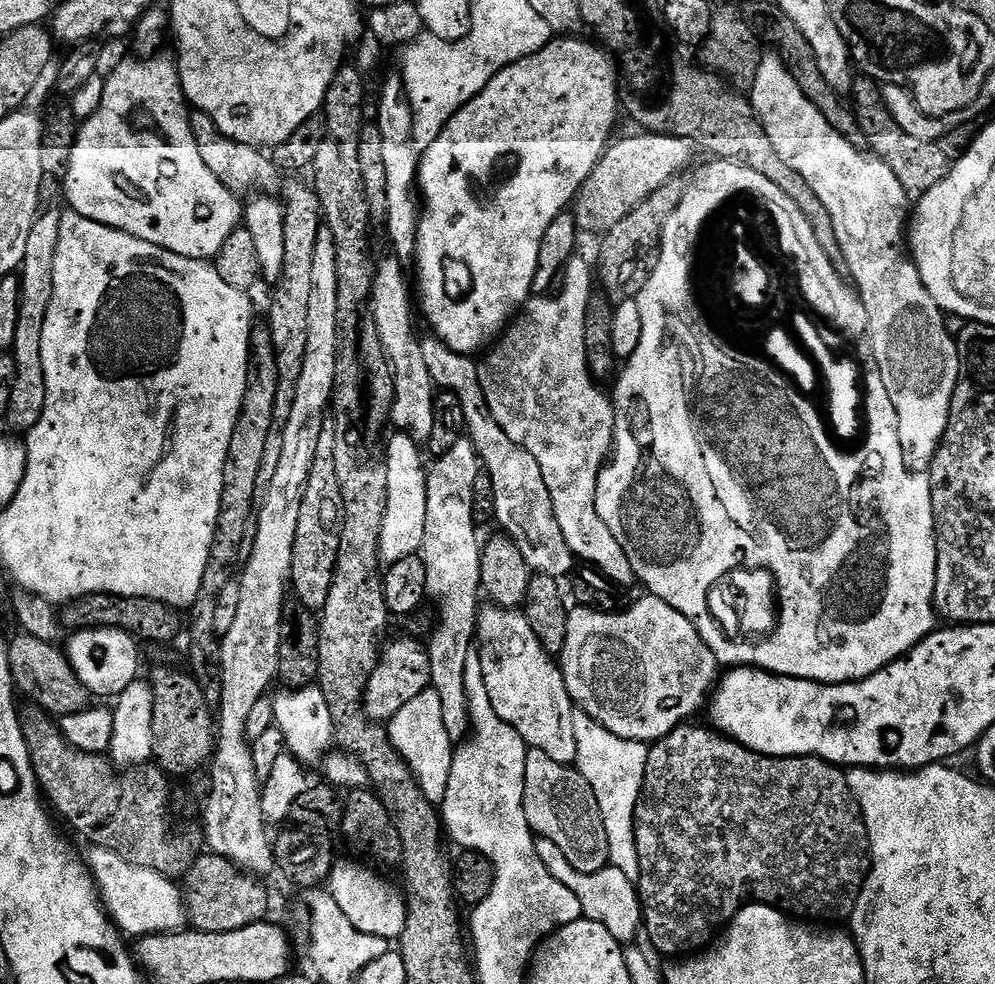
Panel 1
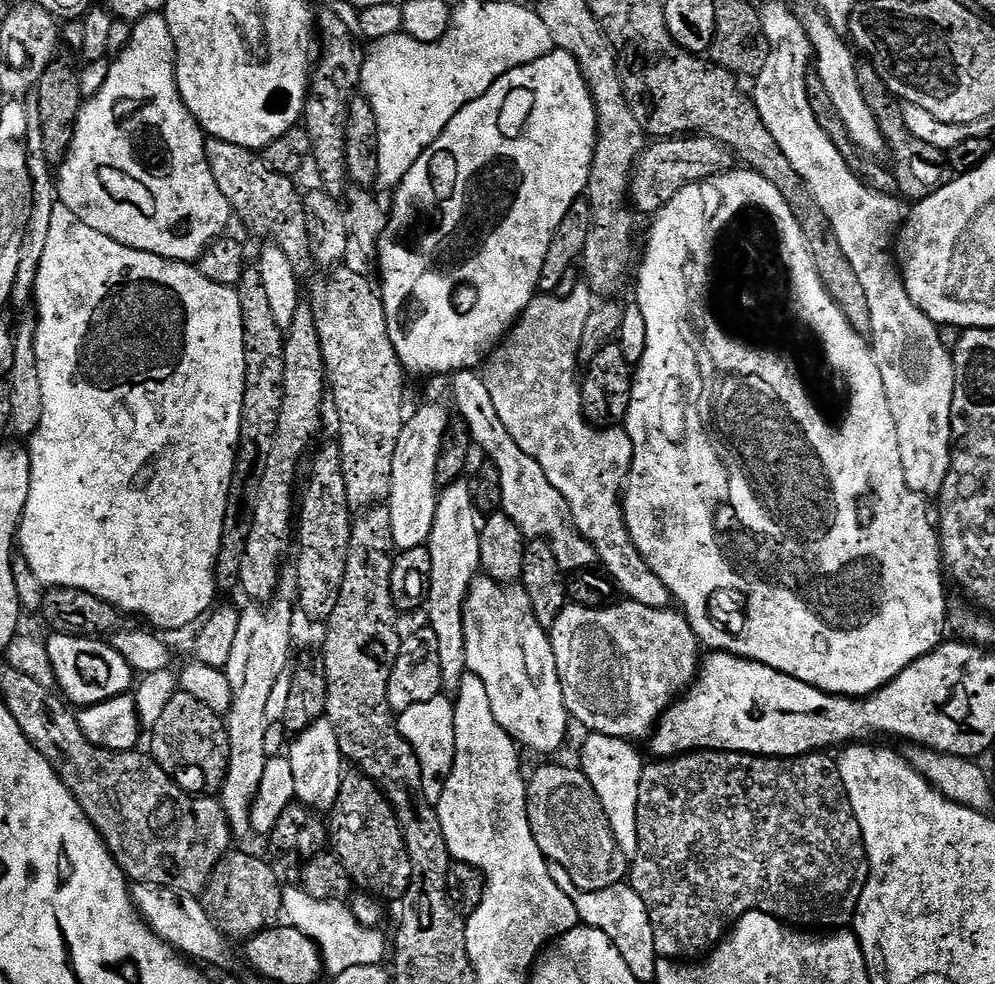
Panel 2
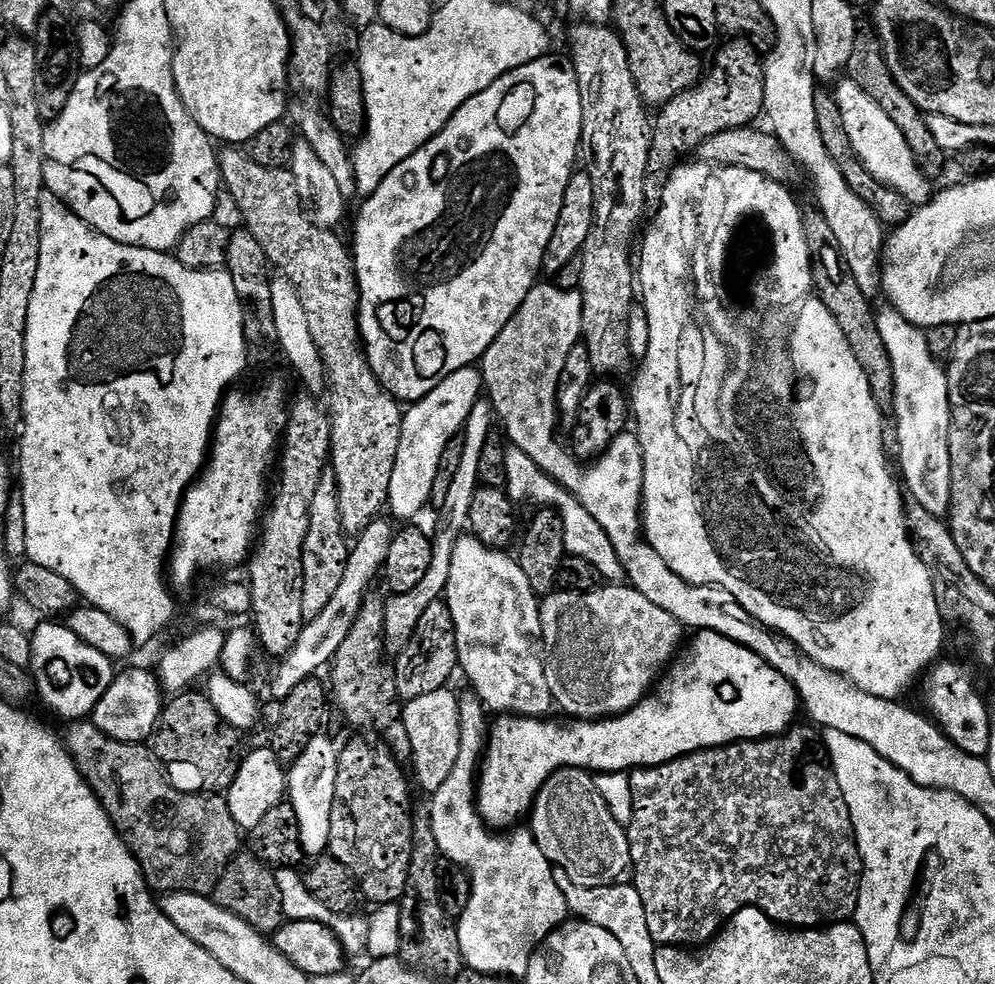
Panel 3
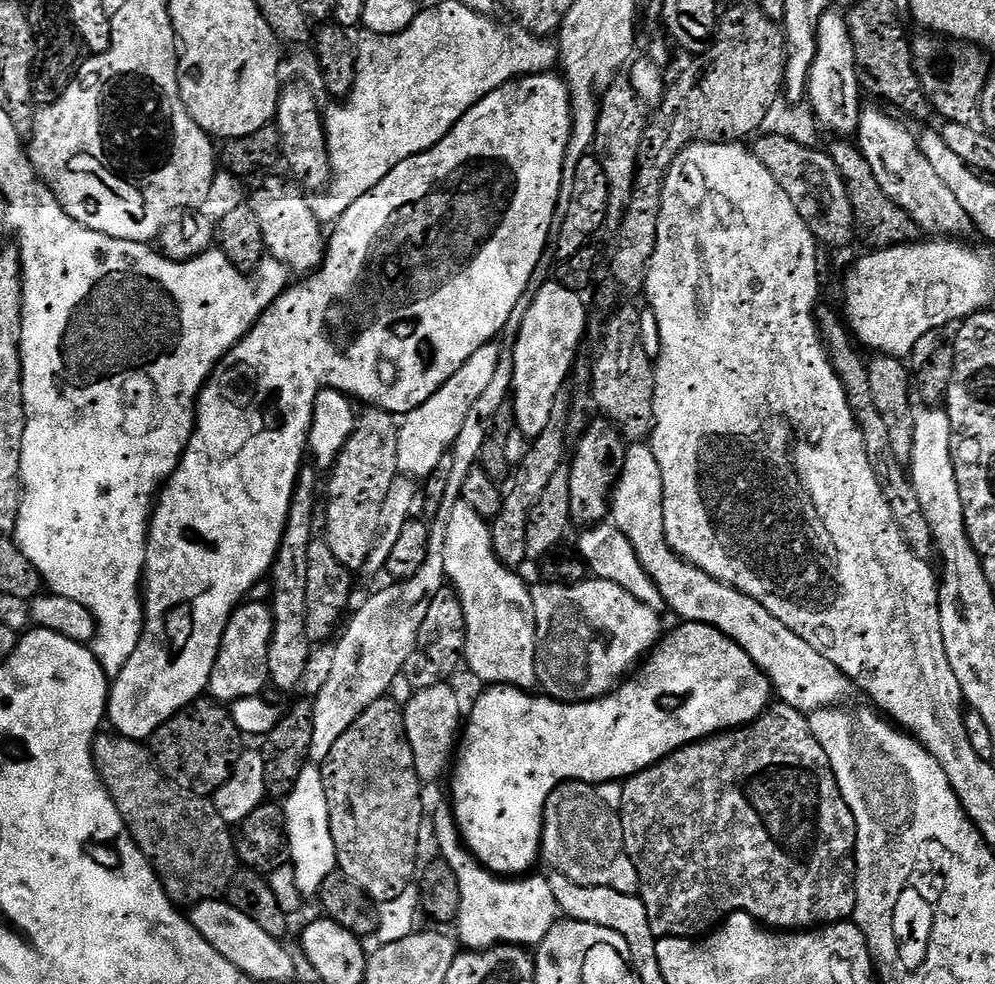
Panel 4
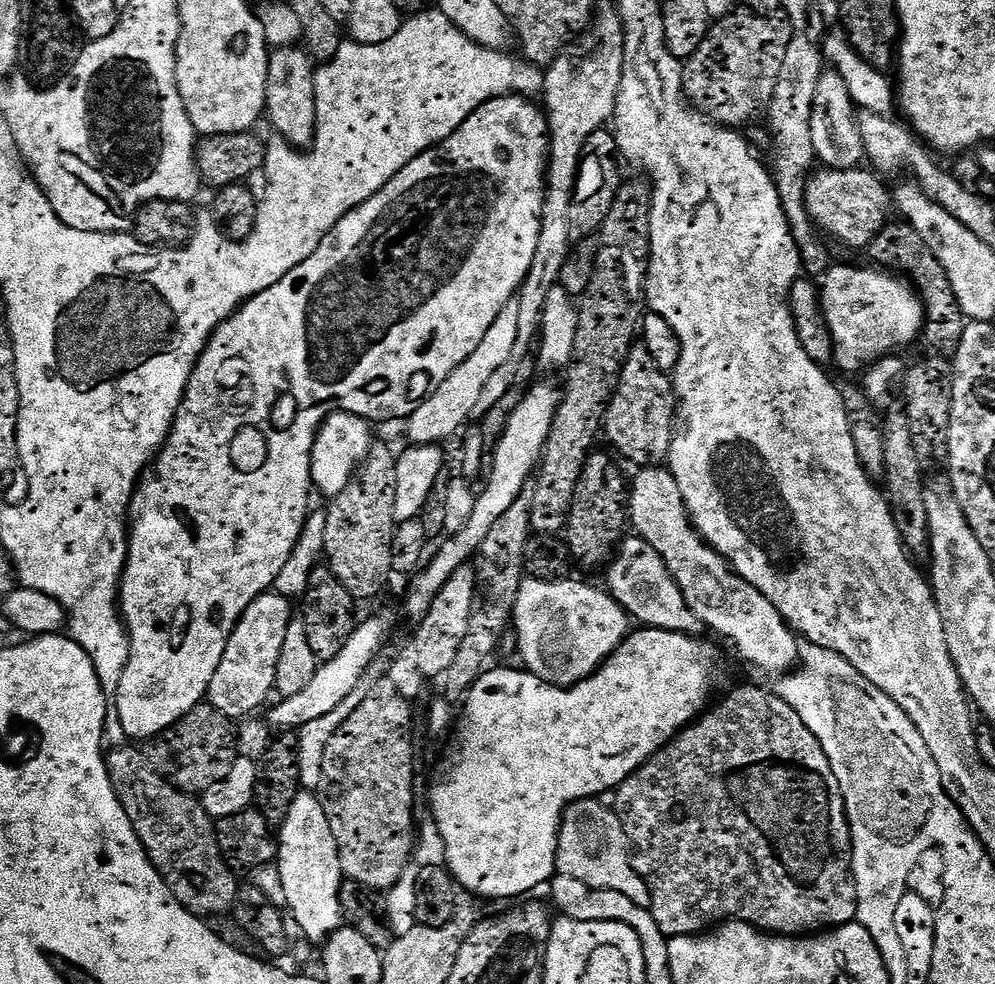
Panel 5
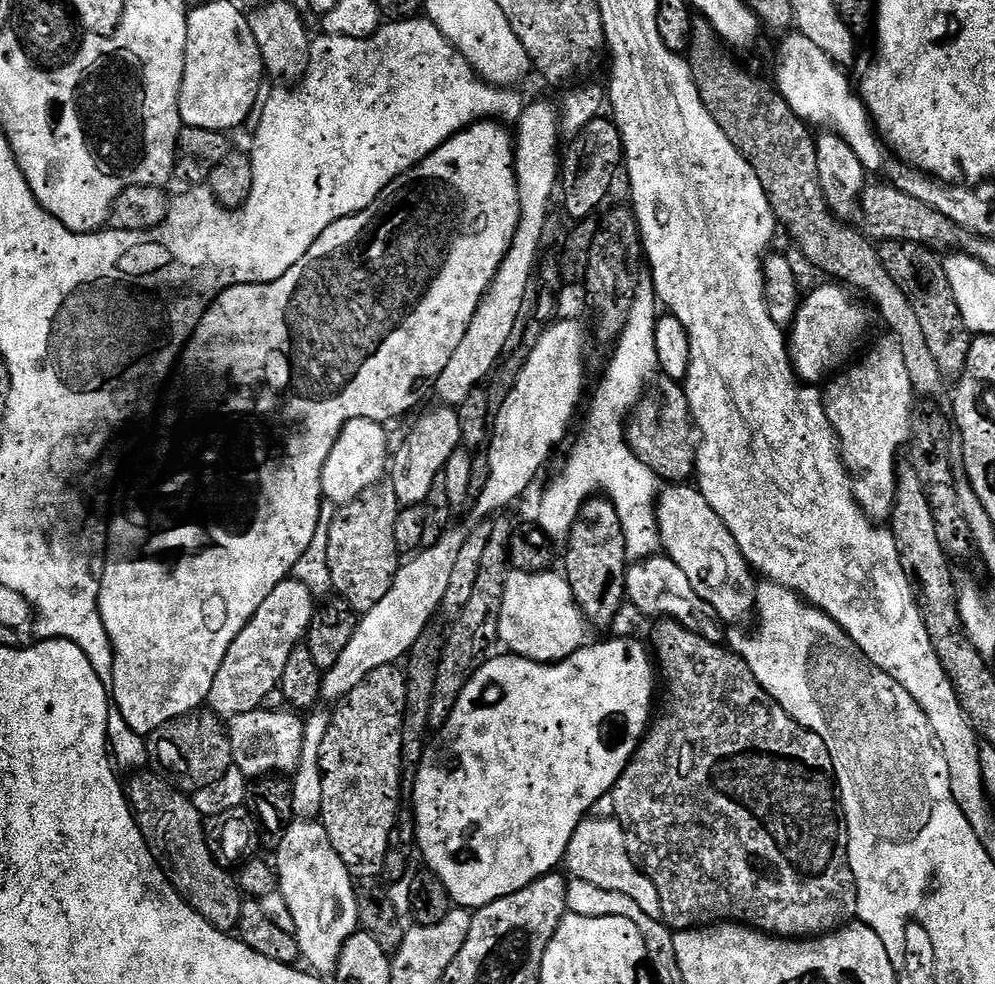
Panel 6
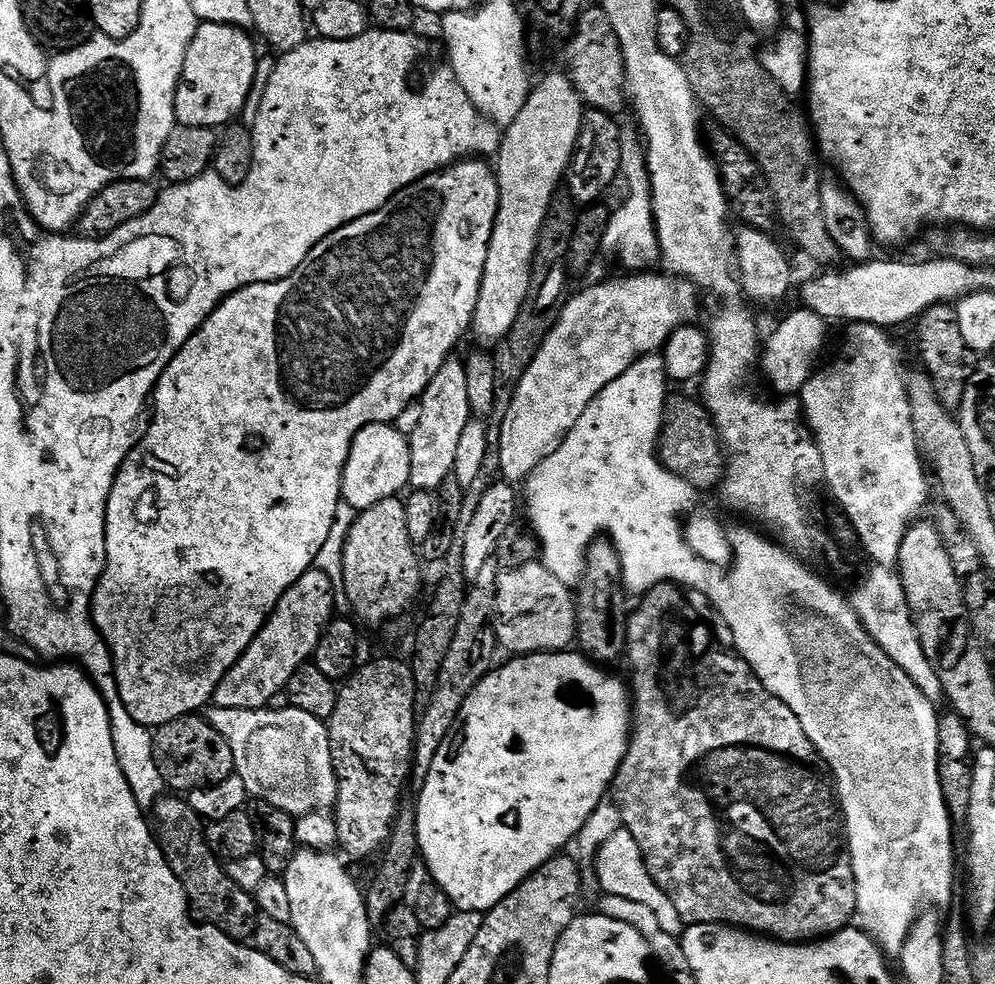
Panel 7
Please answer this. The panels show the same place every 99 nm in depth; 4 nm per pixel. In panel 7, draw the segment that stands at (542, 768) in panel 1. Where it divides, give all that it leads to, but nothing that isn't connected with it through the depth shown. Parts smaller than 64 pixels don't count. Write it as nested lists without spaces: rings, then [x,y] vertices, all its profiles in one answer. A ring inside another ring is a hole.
[[[626,830],[616,832],[606,843],[597,848],[594,855],[596,864],[596,880],[600,883],[600,892],[606,896],[617,896],[618,898],[630,898],[630,902],[639,902],[641,906],[647,906],[658,918],[658,926],[666,930],[666,934],[680,938],[684,935],[685,923],[678,910],[674,910],[674,902],[666,898],[662,886],[650,878],[648,867],[644,861],[644,852],[638,850],[638,842]]]

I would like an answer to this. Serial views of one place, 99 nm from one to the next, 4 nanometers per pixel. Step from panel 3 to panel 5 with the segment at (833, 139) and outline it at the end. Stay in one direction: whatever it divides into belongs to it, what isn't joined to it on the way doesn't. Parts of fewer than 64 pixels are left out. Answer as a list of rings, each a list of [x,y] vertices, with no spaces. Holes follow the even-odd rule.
[[[889,222],[884,225],[881,232],[873,236],[868,243],[866,255],[873,265],[887,270],[893,274],[899,274],[907,278],[912,287],[916,289],[920,301],[924,303],[923,339],[944,340],[945,353],[952,354],[956,351],[956,344],[962,338],[966,317],[962,309],[956,304],[956,295],[950,286],[950,278],[946,270],[942,270],[942,262],[934,258],[930,246],[922,239],[922,234],[914,230],[907,222]]]

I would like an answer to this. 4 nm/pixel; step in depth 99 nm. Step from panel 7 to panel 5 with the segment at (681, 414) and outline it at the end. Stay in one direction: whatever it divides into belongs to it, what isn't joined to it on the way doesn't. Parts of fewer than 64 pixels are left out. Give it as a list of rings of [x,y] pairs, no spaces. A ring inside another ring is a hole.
[[[633,346],[612,390],[612,399],[604,415],[603,435],[606,440],[608,436],[613,444],[611,447],[625,461],[628,459],[635,466],[663,465],[672,445],[672,433],[676,430],[677,407],[673,377],[650,358],[650,350]]]

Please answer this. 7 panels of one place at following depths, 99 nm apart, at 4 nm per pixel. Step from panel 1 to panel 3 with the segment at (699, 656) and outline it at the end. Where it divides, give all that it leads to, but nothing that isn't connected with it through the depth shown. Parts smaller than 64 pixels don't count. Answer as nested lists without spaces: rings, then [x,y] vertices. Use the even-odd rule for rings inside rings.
[[[601,586],[593,588],[590,592],[553,590],[540,600],[540,621],[542,622],[542,638],[544,639],[546,682],[550,686],[550,694],[552,695],[555,707],[557,709],[561,708],[568,715],[565,717],[568,718],[603,720],[605,718],[621,716],[623,712],[629,712],[633,706],[640,702],[641,698],[652,691],[658,677],[672,663],[678,649],[681,647],[680,632],[682,633],[682,625],[673,616],[666,614],[666,610],[661,610],[658,606],[654,606],[654,602],[650,602],[650,598],[642,598],[642,594],[638,594],[638,590],[631,586]]]

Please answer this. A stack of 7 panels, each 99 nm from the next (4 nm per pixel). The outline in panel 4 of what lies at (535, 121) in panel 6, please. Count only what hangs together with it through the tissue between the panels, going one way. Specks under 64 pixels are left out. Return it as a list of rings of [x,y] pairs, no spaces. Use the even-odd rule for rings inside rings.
[[[493,342],[474,350],[468,361],[431,398],[403,417],[398,434],[398,469],[403,475],[427,478],[435,468],[445,463],[455,439],[465,425],[471,406],[485,393],[486,386],[493,381],[498,371],[501,349],[499,343]]]

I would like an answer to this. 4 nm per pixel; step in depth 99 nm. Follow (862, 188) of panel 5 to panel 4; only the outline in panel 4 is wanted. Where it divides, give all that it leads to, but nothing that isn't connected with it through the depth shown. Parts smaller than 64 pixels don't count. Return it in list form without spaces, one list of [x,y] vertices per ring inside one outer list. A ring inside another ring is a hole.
[[[760,134],[755,140],[756,145],[750,148],[752,155],[762,162],[762,166],[766,166],[766,170],[770,170],[770,174],[774,174],[774,182],[786,190],[786,198],[794,202],[794,210],[798,210],[802,222],[806,222],[817,241],[832,248],[850,243],[856,219],[842,174],[838,174],[838,166],[834,166],[827,151],[818,152],[815,147],[800,145],[788,137]]]

